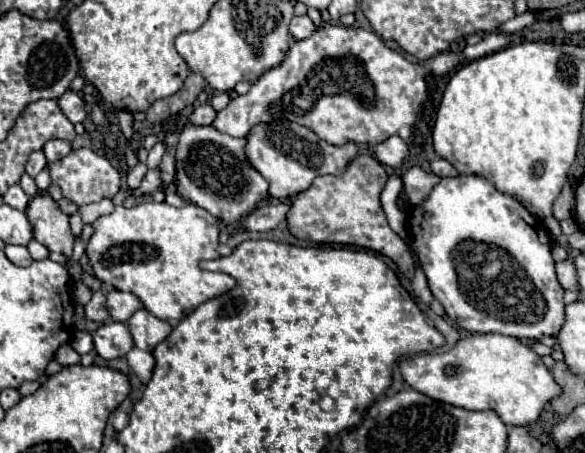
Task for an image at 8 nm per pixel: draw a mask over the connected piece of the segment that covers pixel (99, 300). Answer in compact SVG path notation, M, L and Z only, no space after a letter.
M96 292L96 294L90 298L90 302L84 306L86 318L88 318L88 320L94 320L94 322L106 322L106 320L108 320L108 312L106 312L104 302L106 302L104 292Z

